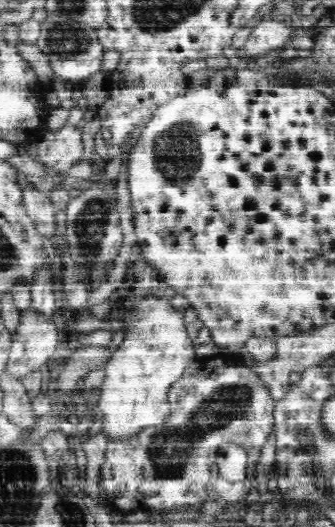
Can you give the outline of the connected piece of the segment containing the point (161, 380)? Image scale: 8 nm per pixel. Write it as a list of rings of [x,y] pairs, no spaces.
[[[146,299],[133,307],[127,334],[116,354],[104,365],[105,377],[98,387],[97,412],[101,413],[101,434],[111,442],[128,442],[145,429],[167,421],[168,391],[194,355],[193,340],[187,336],[183,317],[165,301]]]

